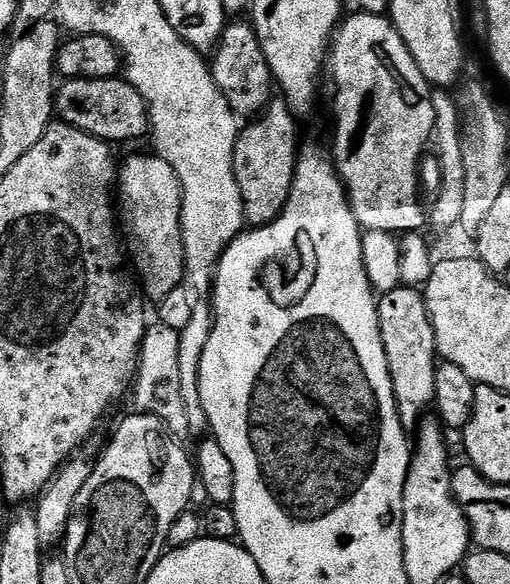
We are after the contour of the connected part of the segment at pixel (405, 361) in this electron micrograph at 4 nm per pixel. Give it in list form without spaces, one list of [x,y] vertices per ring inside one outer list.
[[[401,285],[390,293],[379,296],[376,312],[380,322],[382,345],[386,349],[386,361],[394,385],[396,408],[405,429],[412,429],[425,418],[424,410],[433,406],[434,377],[438,366],[436,338],[424,304],[424,296],[417,288],[415,291],[412,287]]]

